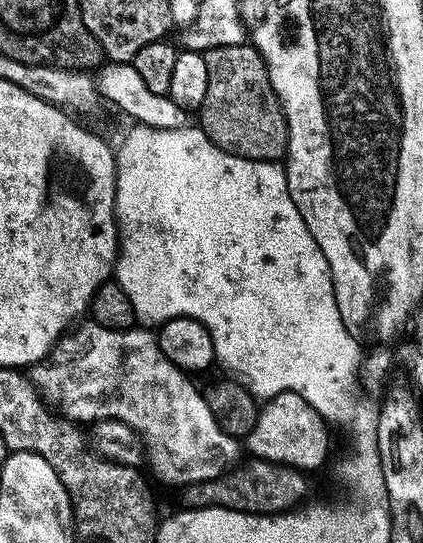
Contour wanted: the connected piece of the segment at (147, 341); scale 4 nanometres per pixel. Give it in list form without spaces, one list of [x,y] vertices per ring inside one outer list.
[[[93,320],[86,321],[63,334],[41,361],[29,367],[28,377],[43,403],[49,404],[62,417],[75,424],[93,424],[103,422],[106,418],[128,424],[128,428],[132,428],[142,439],[148,466],[150,462],[155,476],[170,486],[185,488],[194,482],[215,478],[239,461],[239,439],[226,434],[220,424],[216,424],[206,403],[205,393],[190,383],[191,375],[187,371],[172,364],[172,360],[160,352],[153,329],[113,330]]]

